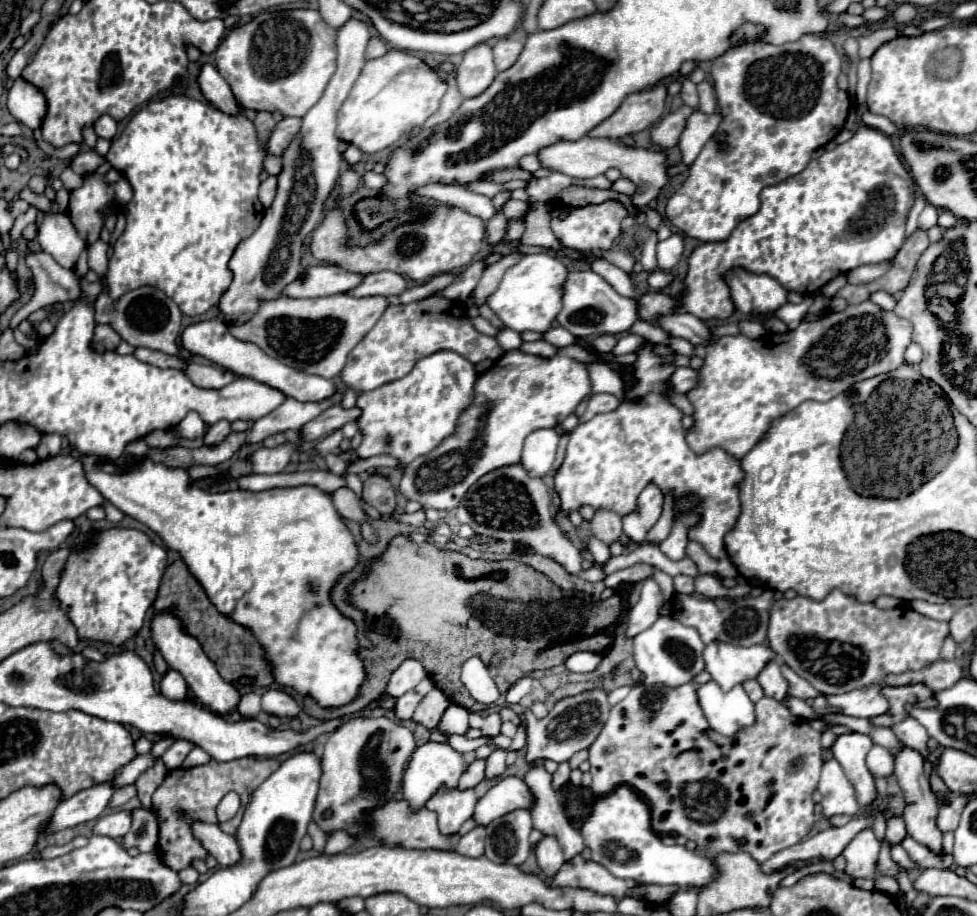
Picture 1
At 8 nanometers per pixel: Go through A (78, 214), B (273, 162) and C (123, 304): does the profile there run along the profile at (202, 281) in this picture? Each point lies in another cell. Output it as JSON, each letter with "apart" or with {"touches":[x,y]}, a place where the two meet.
{"A":{"touches":[132,189]},"B":{"touches":[262,163]},"C":{"touches":[140,287]}}

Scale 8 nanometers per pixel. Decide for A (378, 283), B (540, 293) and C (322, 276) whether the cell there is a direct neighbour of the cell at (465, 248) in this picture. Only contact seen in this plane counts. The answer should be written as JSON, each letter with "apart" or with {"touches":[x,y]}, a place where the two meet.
{"A":{"touches":[391,271]},"B":"apart","C":{"touches":[349,270]}}

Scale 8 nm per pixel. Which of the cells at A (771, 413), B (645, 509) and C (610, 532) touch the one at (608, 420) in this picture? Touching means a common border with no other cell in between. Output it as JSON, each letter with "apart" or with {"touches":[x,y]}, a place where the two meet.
{"A":{"touches":[708,449]},"B":{"touches":[640,493]},"C":{"touches":[610,510]}}

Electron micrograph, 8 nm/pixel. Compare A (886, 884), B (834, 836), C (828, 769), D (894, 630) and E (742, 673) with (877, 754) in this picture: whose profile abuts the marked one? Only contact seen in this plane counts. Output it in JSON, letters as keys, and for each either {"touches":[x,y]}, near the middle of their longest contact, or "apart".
{"A":"apart","B":"apart","C":"apart","D":"apart","E":"apart"}

